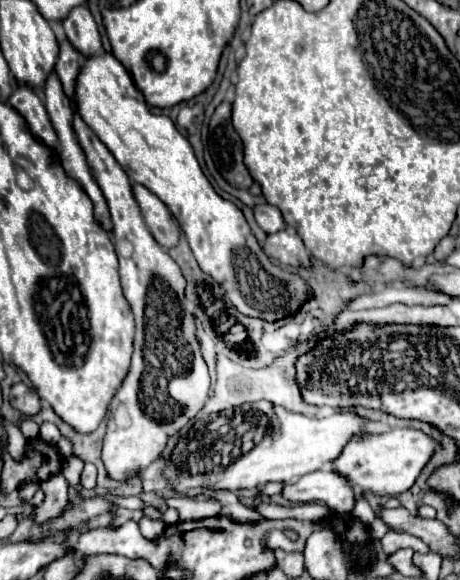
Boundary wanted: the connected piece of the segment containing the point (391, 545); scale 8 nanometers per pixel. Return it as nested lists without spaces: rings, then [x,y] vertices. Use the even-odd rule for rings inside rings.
[[[388,530],[382,536],[380,544],[382,544],[382,550],[386,554],[394,554],[396,550],[402,550],[402,548],[412,548],[418,554],[426,554],[430,550],[424,540],[420,540],[420,538],[412,536],[412,534],[406,534],[406,532],[396,532],[396,530]]]

